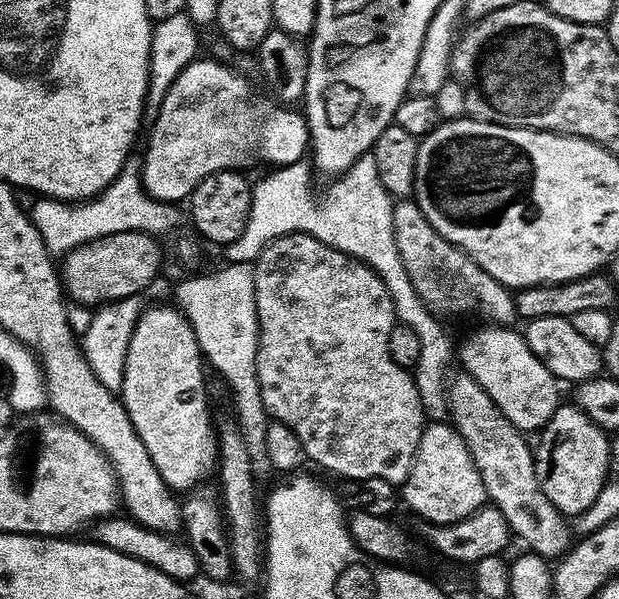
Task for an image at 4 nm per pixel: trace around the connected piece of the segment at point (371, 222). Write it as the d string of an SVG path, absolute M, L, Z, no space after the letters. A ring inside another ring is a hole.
M367 153L360 156L349 169L331 182L334 184L319 199L314 196L314 187L310 184L310 171L312 167L309 162L299 161L279 166L270 171L271 175L253 184L248 225L244 225L244 233L240 233L236 241L225 244L225 262L253 264L261 255L262 248L273 239L295 234L316 237L324 245L367 263L380 277L380 281L384 281L392 297L395 320L408 325L408 329L416 329L416 337L420 337L420 361L412 369L414 384L420 393L423 412L431 420L441 420L448 411L446 362L455 358L456 343L450 340L449 333L442 328L443 320L420 301L408 277L408 269L404 269L404 261L400 261L400 249L396 249L396 237L392 229L395 200L384 189L384 185L380 185L374 155Z

